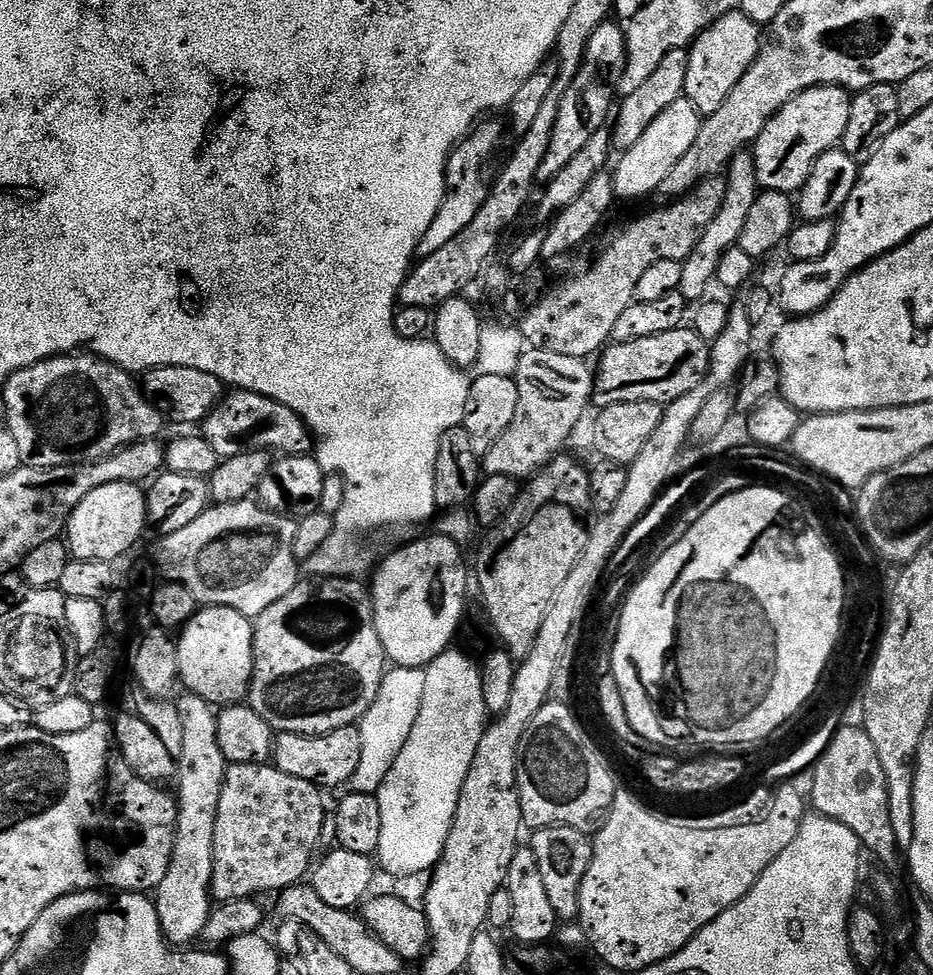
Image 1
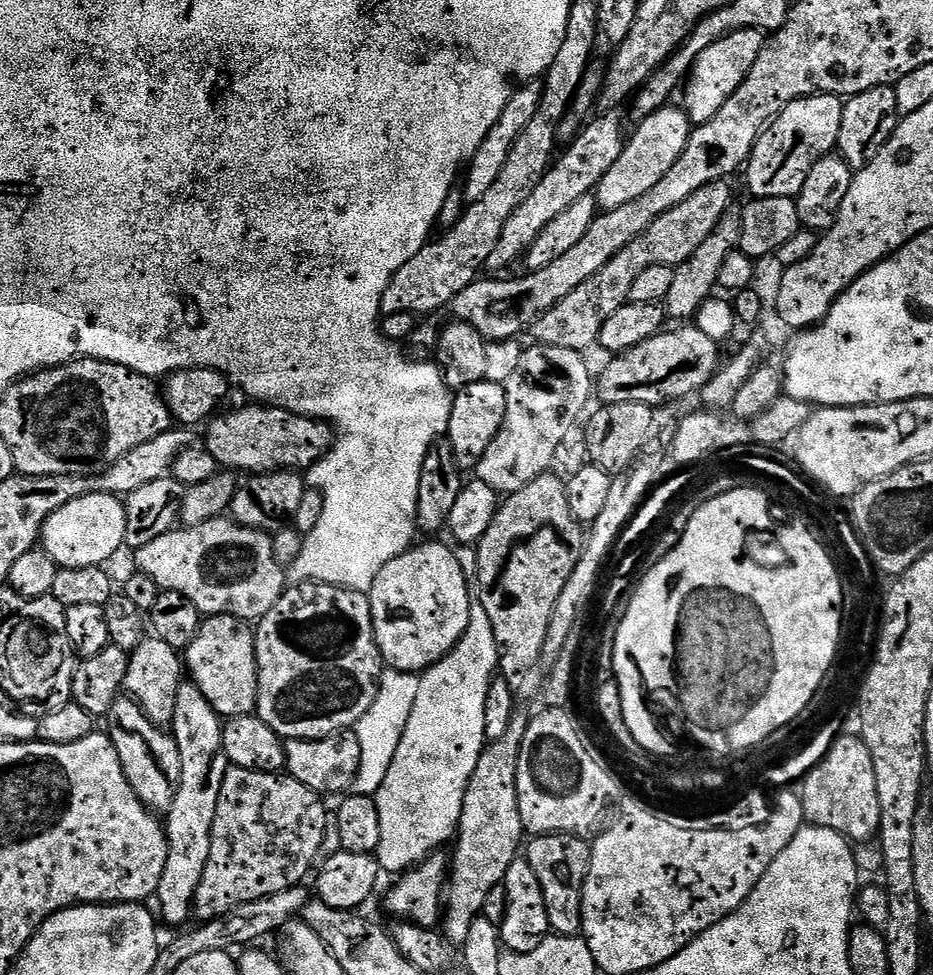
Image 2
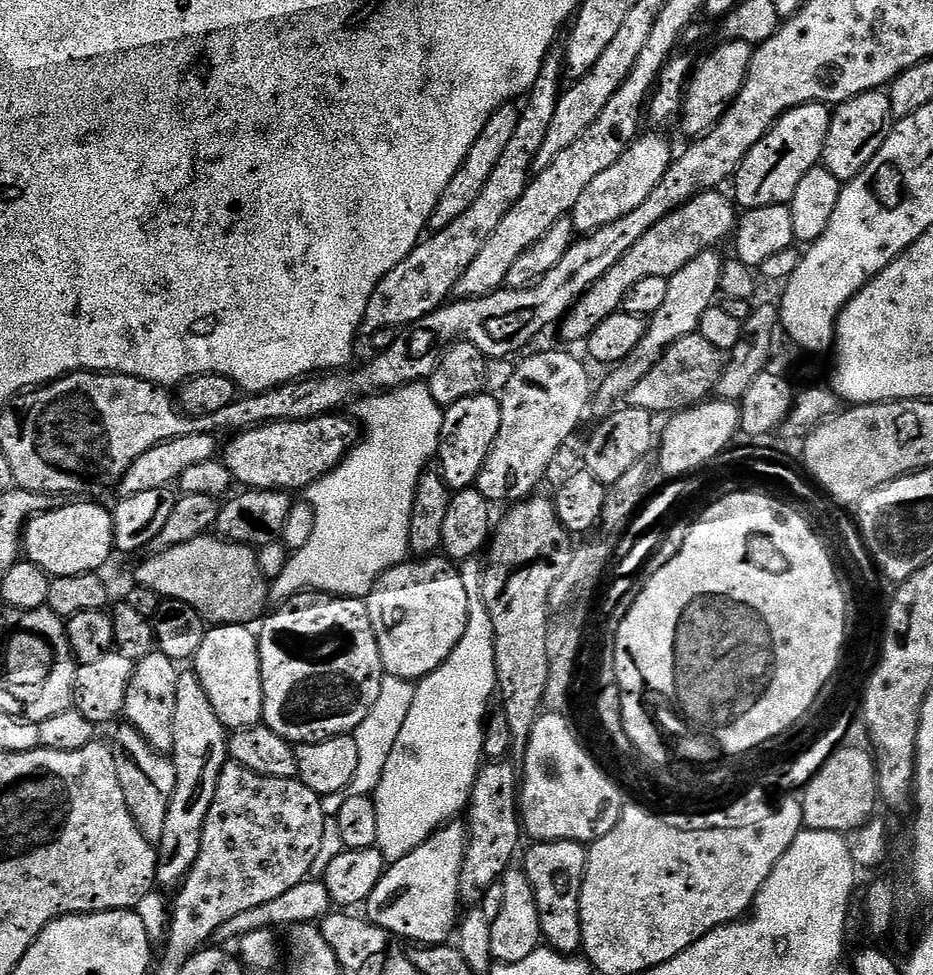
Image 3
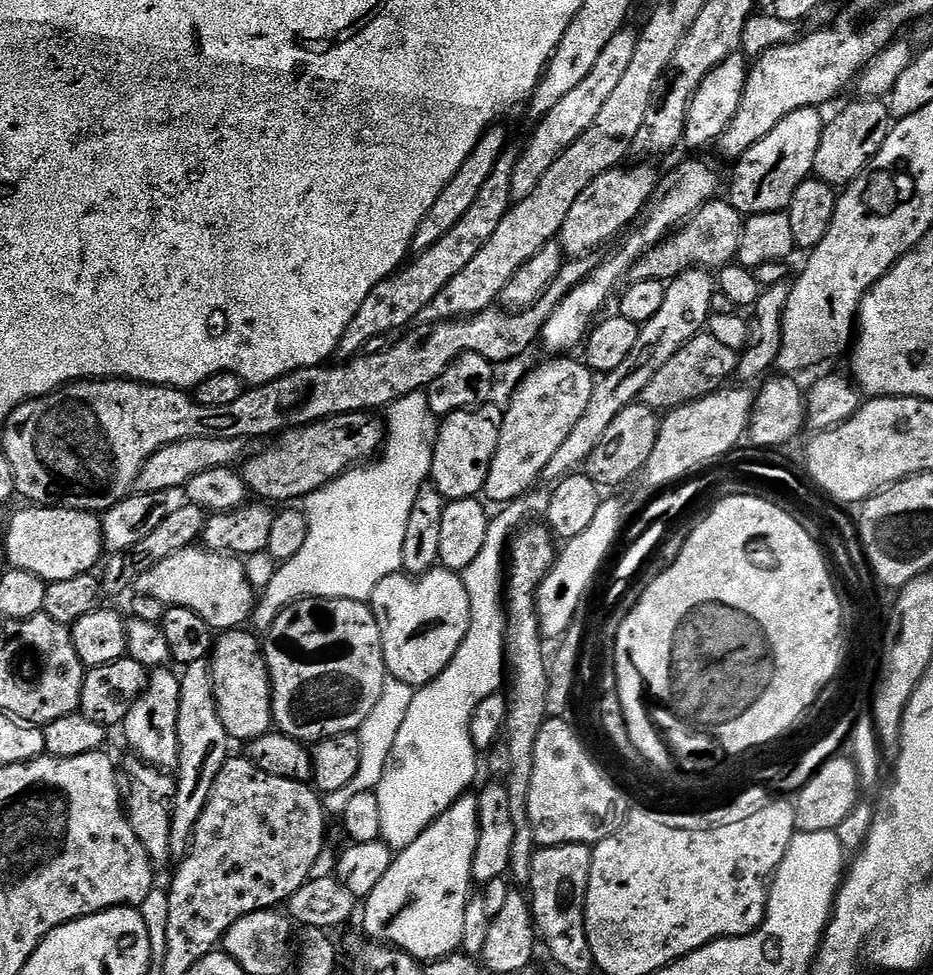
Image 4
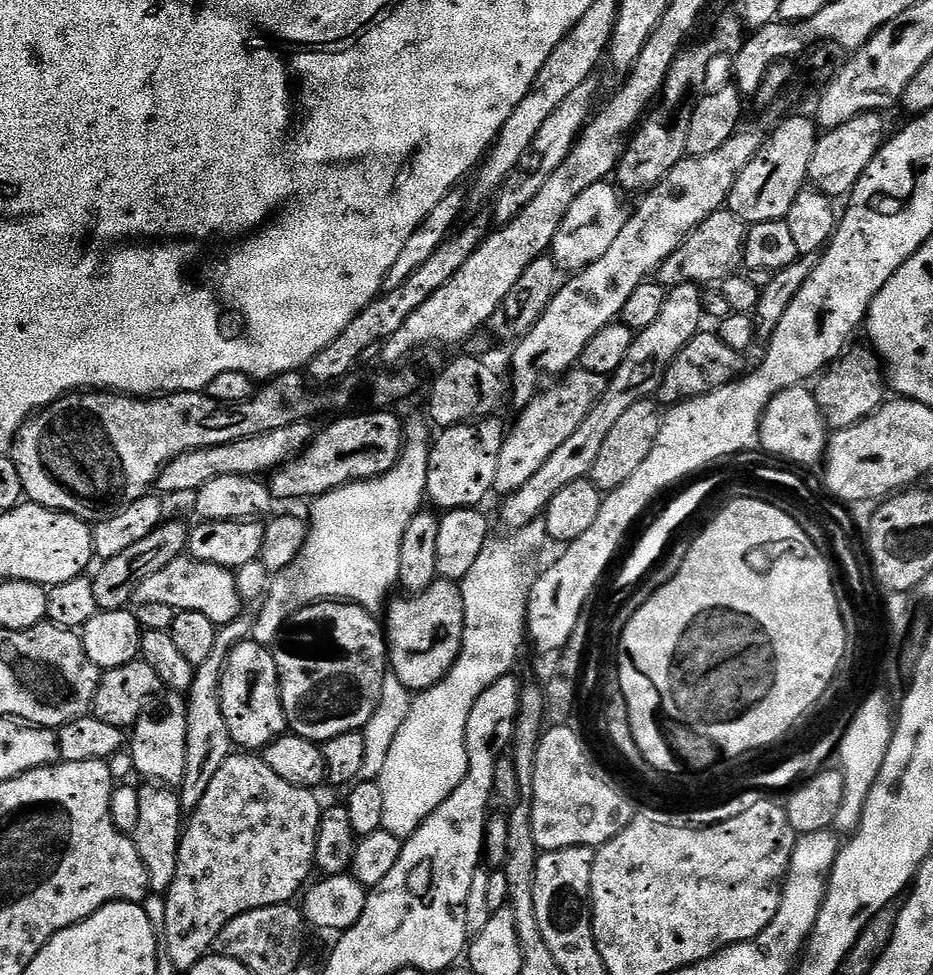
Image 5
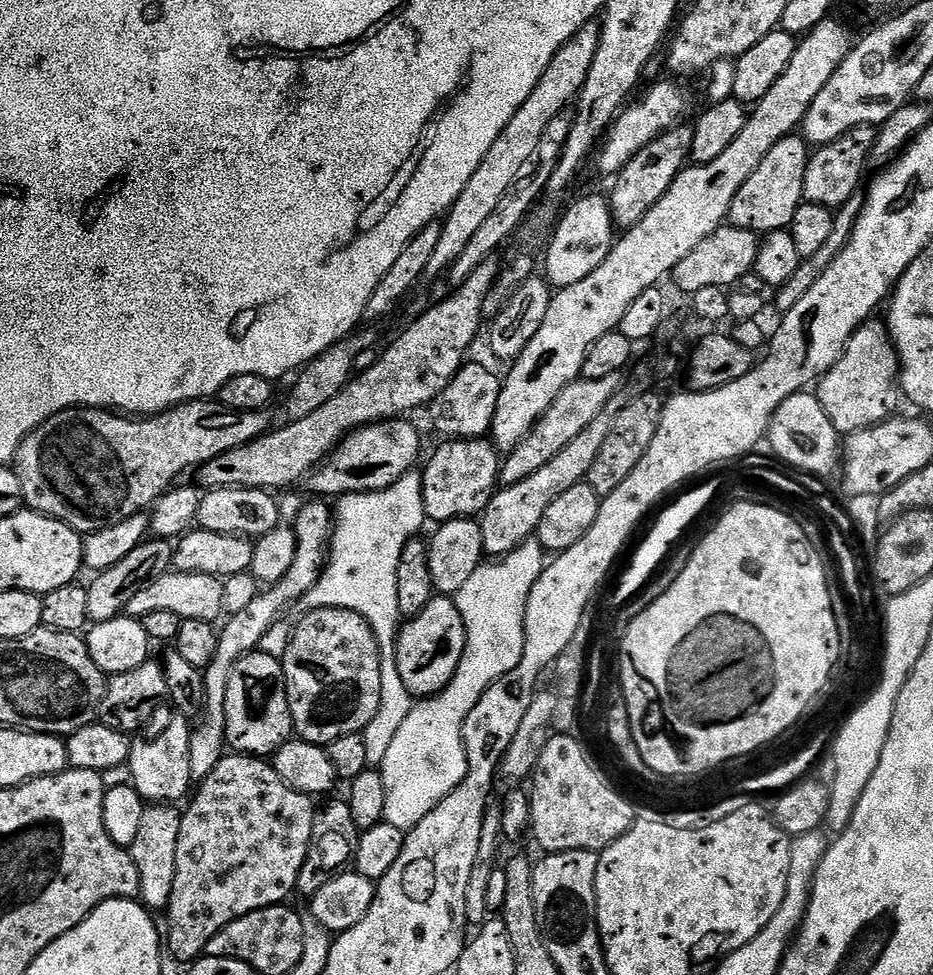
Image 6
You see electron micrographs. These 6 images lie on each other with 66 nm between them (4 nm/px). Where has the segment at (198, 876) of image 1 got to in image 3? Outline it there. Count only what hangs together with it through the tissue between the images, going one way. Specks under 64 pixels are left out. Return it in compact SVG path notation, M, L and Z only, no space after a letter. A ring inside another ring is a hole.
M181 671L178 678L178 703L174 706L174 746L170 753L170 759L176 768L176 789L170 802L170 814L166 814L166 830L158 845L159 860L156 865L156 883L161 889L179 889L200 854L202 830L210 814L214 794L218 790L218 778L230 762L228 738L229 733L222 722L218 722L218 714L214 714L214 706L210 706L210 698L206 698L206 690L195 671Z

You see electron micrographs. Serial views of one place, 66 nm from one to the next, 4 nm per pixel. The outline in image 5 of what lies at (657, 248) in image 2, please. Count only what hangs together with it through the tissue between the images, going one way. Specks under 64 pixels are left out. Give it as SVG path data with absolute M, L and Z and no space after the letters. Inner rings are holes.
M721 210L710 214L702 226L698 226L689 234L686 242L662 262L656 271L655 279L671 290L683 284L699 284L701 286L716 286L737 275L744 262L744 247L748 238L749 225L738 219L733 212Z

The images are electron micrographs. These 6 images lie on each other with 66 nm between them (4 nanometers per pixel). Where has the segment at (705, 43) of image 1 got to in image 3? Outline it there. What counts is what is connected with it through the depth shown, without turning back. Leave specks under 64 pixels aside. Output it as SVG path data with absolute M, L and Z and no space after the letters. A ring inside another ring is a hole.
M725 39L704 61L697 63L688 78L688 89L684 91L684 109L680 112L678 128L688 138L699 138L706 135L711 128L726 114L728 105L742 90L744 80L750 70L750 58L754 51L753 45L741 40Z

